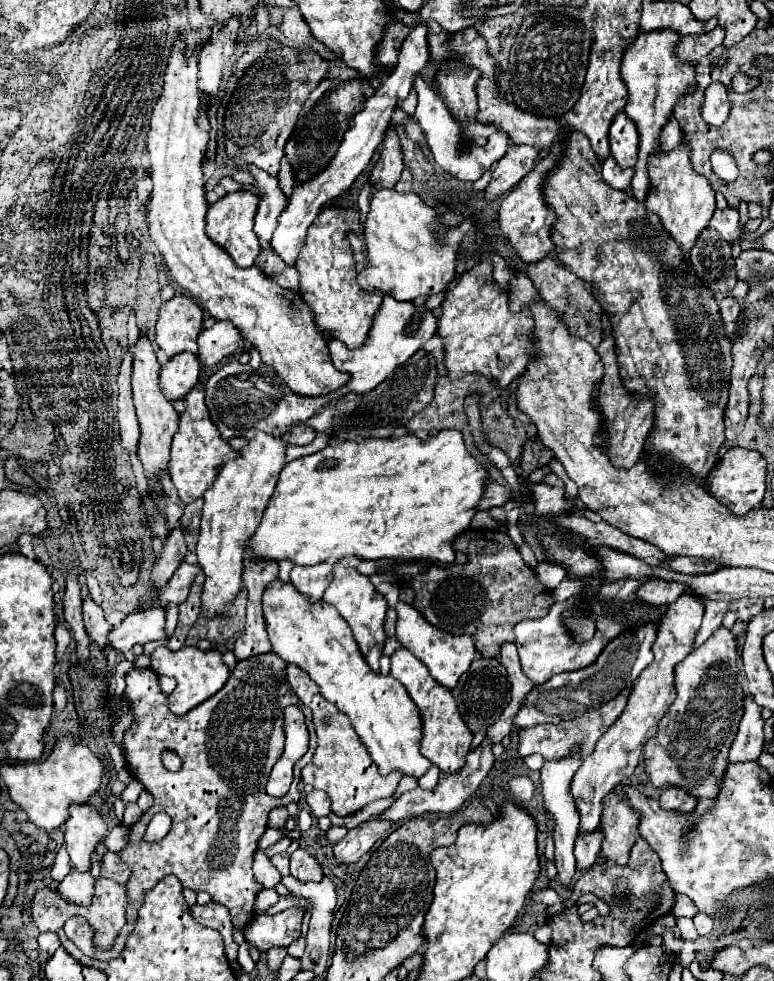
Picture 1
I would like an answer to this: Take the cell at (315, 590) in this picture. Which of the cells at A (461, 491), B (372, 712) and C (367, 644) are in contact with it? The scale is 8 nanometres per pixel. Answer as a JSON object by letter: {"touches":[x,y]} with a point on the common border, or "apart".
{"A":{"touches":[314,564]},"B":{"touches":[303,595]},"C":{"touches":[329,583]}}

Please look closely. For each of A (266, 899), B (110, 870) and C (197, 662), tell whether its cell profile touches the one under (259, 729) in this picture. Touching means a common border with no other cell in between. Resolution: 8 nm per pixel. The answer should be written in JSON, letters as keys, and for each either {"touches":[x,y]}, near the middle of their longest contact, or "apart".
{"A":{"touches":[254,900]},"B":{"touches":[127,866]},"C":{"touches":[199,703]}}

